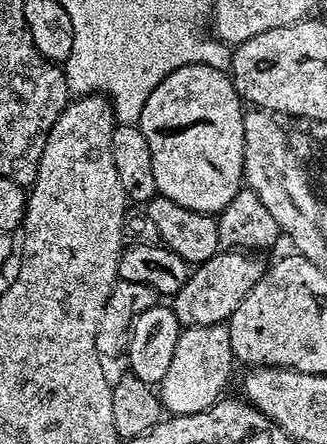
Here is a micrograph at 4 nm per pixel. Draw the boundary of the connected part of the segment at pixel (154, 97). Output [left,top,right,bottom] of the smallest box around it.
[137,64,244,215]

